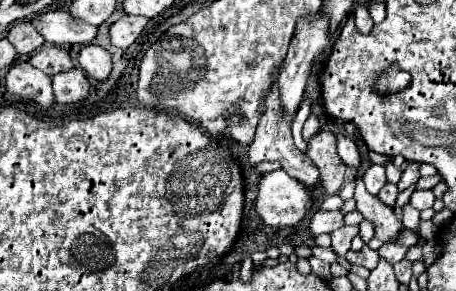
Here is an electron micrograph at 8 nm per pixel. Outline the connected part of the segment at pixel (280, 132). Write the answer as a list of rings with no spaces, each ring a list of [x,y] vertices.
[[[273,86],[273,90],[267,94],[265,98],[265,112],[261,116],[261,122],[257,126],[257,132],[255,132],[255,140],[253,144],[249,146],[247,150],[247,162],[249,164],[257,164],[257,162],[263,162],[263,160],[269,160],[269,162],[279,162],[281,168],[293,176],[295,180],[303,182],[305,186],[313,186],[317,180],[319,180],[319,172],[317,168],[313,166],[313,162],[309,160],[309,156],[305,156],[295,144],[293,144],[293,136],[291,136],[291,120],[293,116],[281,116],[281,102],[279,102],[279,90],[277,86]]]

